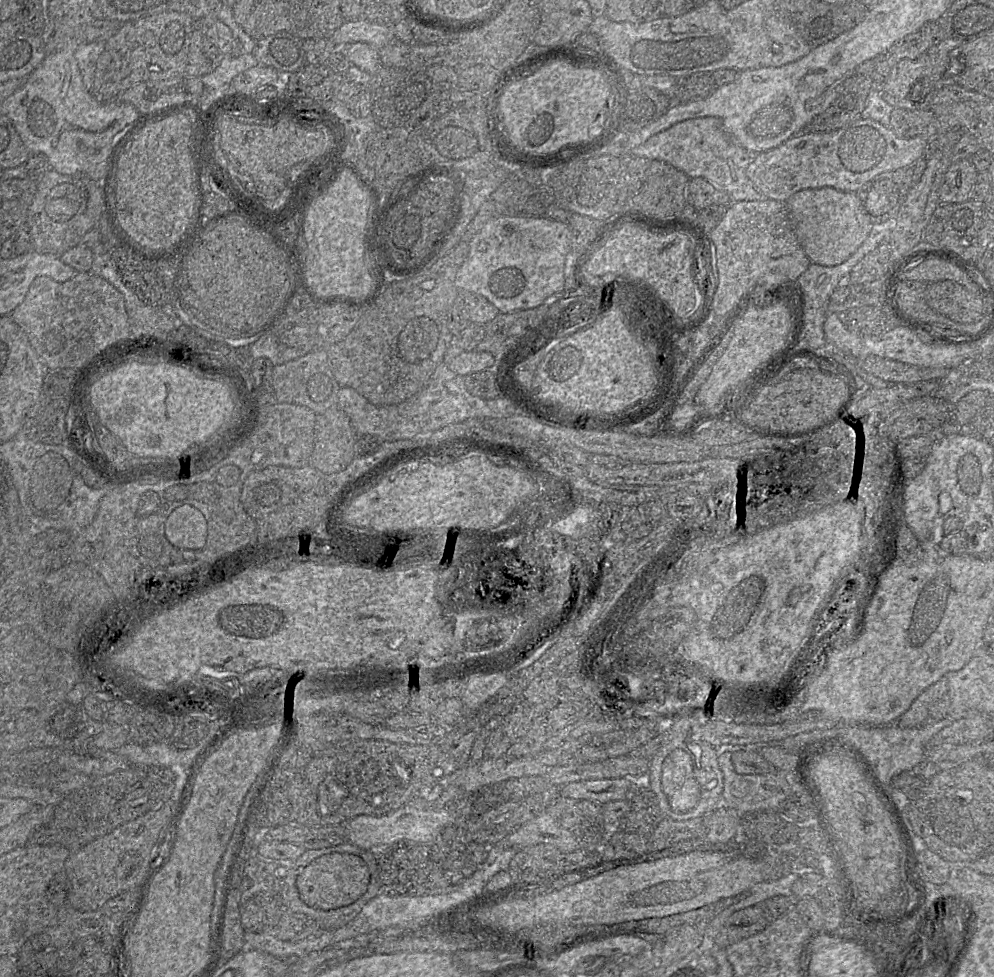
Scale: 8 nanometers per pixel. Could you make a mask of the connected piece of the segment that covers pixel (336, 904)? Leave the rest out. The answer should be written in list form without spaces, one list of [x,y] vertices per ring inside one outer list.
[[[332,852],[310,862],[297,876],[296,887],[305,904],[312,908],[330,910],[354,903],[367,891],[369,882],[369,868],[360,856]]]

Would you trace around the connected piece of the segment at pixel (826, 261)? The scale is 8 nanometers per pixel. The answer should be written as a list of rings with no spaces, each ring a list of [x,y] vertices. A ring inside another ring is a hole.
[[[831,187],[803,189],[789,197],[785,203],[792,216],[798,242],[811,263],[822,266],[843,263],[862,245],[873,227],[855,192],[842,192]]]

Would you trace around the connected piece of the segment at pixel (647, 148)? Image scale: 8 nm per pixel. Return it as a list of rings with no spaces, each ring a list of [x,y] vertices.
[[[717,117],[693,118],[676,123],[629,150],[629,156],[664,161],[682,171],[689,179],[707,180],[725,191],[732,202],[765,199],[746,175],[746,169],[755,155],[730,138]]]

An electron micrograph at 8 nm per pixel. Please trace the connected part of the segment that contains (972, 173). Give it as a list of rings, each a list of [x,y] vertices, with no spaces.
[[[971,159],[953,161],[939,189],[939,203],[962,203],[969,200],[969,192],[977,174]]]

